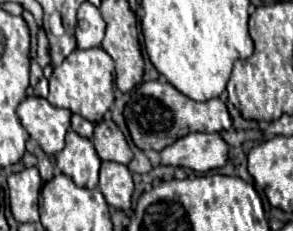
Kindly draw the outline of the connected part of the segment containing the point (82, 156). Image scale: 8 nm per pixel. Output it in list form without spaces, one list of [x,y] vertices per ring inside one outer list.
[[[76,132],[66,134],[66,146],[56,154],[56,166],[62,174],[70,176],[76,186],[96,188],[100,158],[88,138]]]

